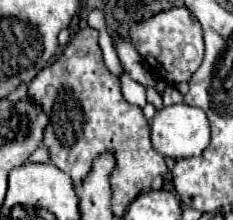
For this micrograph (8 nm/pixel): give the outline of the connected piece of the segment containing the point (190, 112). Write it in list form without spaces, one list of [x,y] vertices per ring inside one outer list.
[[[172,104],[172,106],[164,106],[162,110],[156,112],[156,116],[152,118],[150,124],[150,136],[152,136],[152,146],[156,152],[160,152],[162,156],[180,160],[180,158],[192,158],[192,156],[200,156],[204,152],[204,148],[210,142],[210,124],[206,114],[190,104]]]

